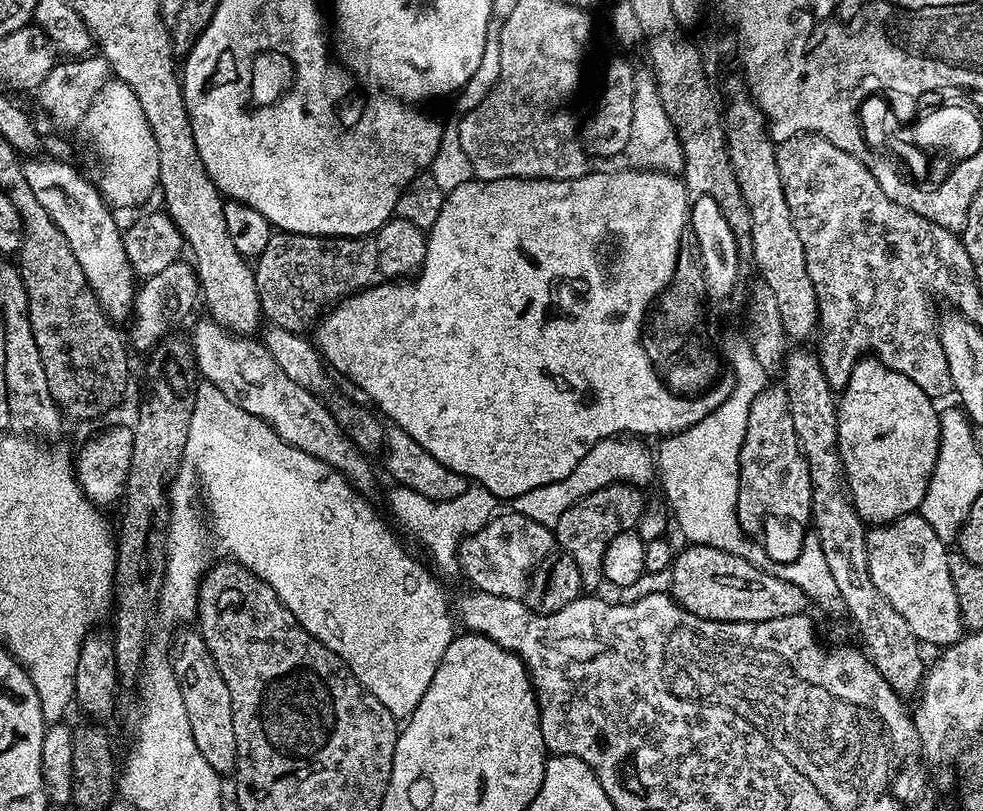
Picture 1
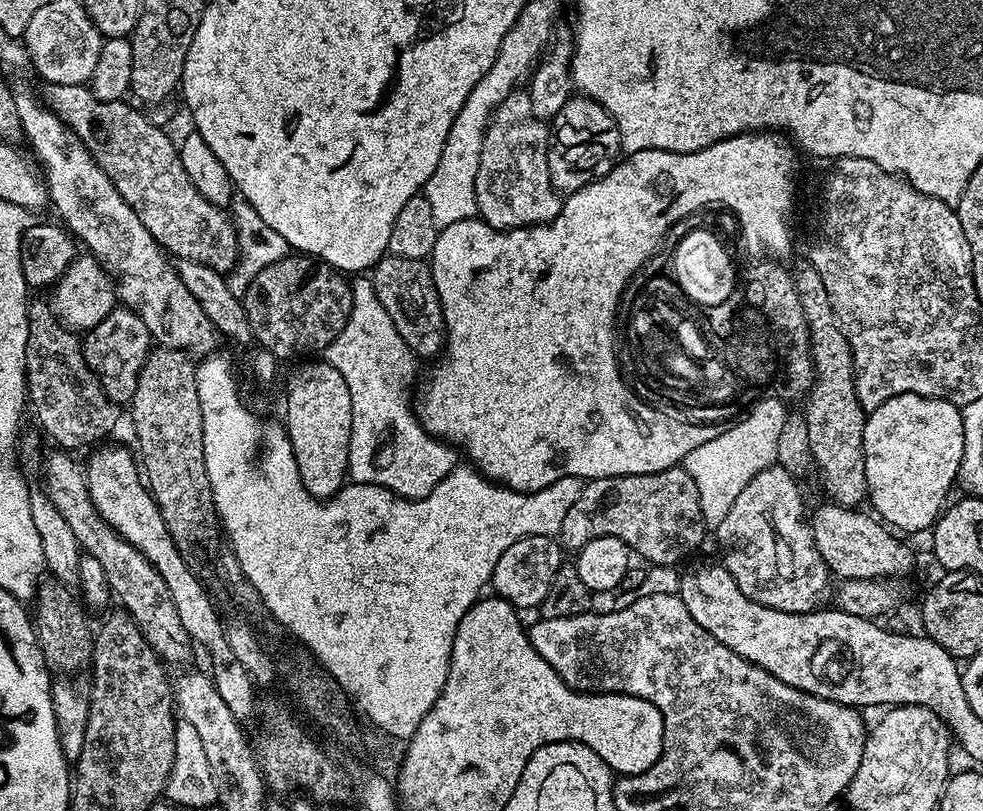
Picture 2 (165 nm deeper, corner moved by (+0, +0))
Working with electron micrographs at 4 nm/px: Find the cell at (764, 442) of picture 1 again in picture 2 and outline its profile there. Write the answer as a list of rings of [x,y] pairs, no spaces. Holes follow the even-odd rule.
[[[779,466],[764,468],[758,474],[754,474],[754,478],[750,478],[750,482],[746,482],[746,490],[742,490],[742,494],[738,494],[738,498],[734,498],[734,506],[730,506],[730,514],[726,514],[726,518],[722,518],[720,525],[714,529],[714,536],[720,543],[721,554],[724,555],[722,557],[724,568],[730,570],[734,582],[738,582],[738,590],[742,590],[742,594],[746,594],[746,598],[750,598],[767,608],[782,610],[783,612],[811,612],[819,605],[816,603],[819,602],[820,595],[823,594],[828,580],[830,581],[830,573],[822,554],[818,554],[816,549],[816,543],[812,537],[812,525],[806,519],[806,512],[804,516],[804,500],[800,497],[800,488],[796,484],[799,484],[797,477],[792,476],[785,468]]]

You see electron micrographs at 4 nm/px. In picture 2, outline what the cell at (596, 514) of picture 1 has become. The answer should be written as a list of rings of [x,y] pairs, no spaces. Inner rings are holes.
[[[677,466],[654,474],[607,476],[587,481],[574,506],[566,510],[558,540],[565,549],[572,550],[579,550],[596,538],[622,538],[629,542],[656,540],[655,563],[676,566],[703,542],[704,532],[698,486],[694,486],[694,478],[690,478],[685,468]]]

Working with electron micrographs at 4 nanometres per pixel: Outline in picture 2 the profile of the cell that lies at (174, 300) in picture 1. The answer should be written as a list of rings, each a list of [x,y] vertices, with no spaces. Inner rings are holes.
[[[116,306],[108,317],[104,318],[83,337],[84,357],[90,370],[96,373],[100,385],[108,399],[117,406],[128,406],[132,403],[132,395],[140,377],[144,364],[154,341],[146,330],[146,322],[142,322],[139,312],[131,312],[123,306]]]

